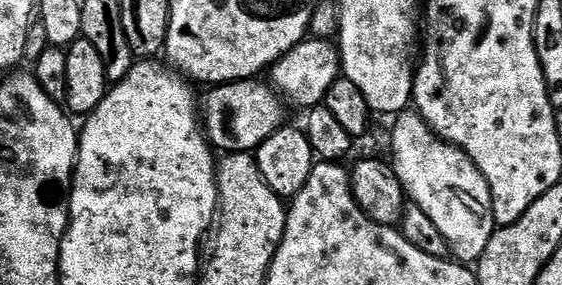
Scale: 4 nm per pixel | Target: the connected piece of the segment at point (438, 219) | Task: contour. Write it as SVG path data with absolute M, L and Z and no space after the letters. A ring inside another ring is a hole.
M417 112L396 115L393 126L393 171L399 176L408 201L431 216L431 224L449 241L449 253L462 264L480 262L495 229L493 193L479 168L457 146L437 137Z

